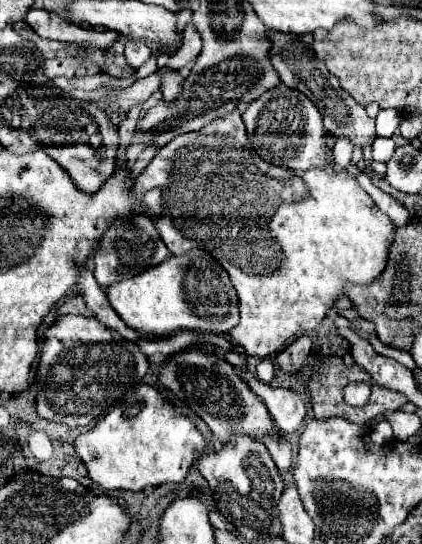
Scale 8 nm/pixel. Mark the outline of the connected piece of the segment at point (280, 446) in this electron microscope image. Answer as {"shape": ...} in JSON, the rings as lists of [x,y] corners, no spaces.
{"shape":[[[264,437],[262,443],[268,447],[268,451],[270,451],[274,463],[276,463],[276,467],[278,467],[282,473],[286,473],[286,471],[292,467],[292,451],[290,451],[288,441],[286,441],[284,437],[282,437],[280,441],[276,441],[276,439],[272,439],[272,437]]]}

